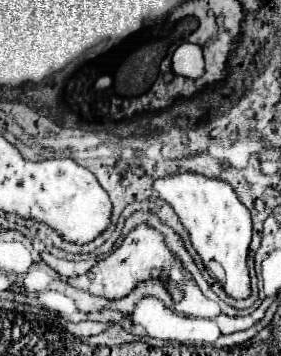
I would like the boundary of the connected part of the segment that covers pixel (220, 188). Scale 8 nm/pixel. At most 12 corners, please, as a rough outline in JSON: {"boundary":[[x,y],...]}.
{"boundary":[[219,178],[153,182],[207,272],[249,296],[251,216]]}

